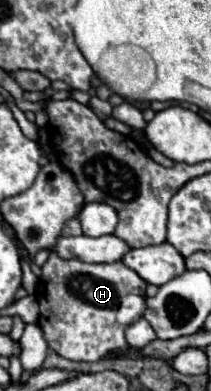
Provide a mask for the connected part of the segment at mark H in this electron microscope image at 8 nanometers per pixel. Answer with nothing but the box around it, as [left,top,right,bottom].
[36,250,146,362]

